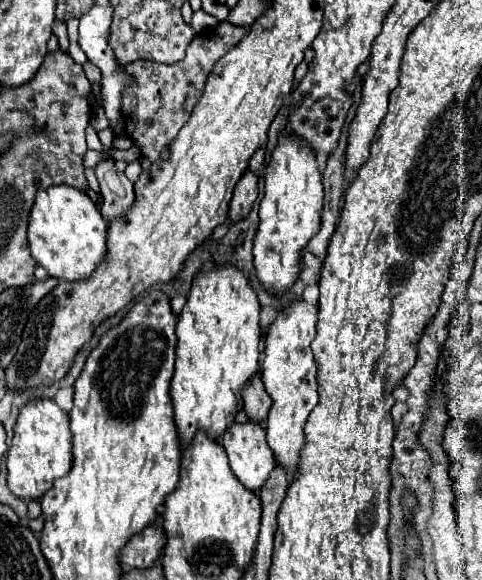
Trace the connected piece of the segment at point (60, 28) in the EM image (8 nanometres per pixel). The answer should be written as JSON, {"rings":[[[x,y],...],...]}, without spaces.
{"rings":[[[55,21],[53,25],[53,33],[58,38],[60,50],[63,52],[68,52],[69,38],[66,23]]]}

